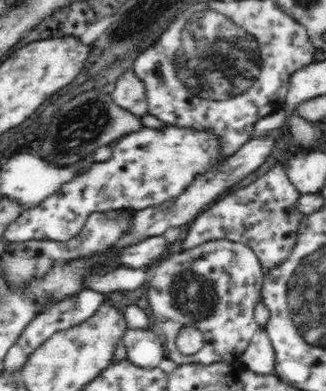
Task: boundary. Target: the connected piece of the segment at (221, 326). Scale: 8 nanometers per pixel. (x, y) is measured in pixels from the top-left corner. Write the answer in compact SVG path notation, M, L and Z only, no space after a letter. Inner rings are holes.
M213 239L201 243L189 250L178 250L153 268L155 274L149 282L148 304L155 318L155 326L161 328L165 336L165 348L169 360L178 365L189 363L215 364L215 362L230 363L238 361L243 351L249 346L250 340L259 328L254 317L255 306L261 298L264 272L261 269L260 259L245 243ZM183 326L194 326L204 336L203 348L197 354L183 354L176 347L176 336Z

